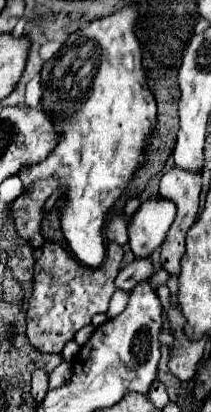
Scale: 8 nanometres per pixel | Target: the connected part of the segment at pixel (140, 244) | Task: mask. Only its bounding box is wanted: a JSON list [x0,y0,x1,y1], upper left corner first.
[128,196,176,256]

